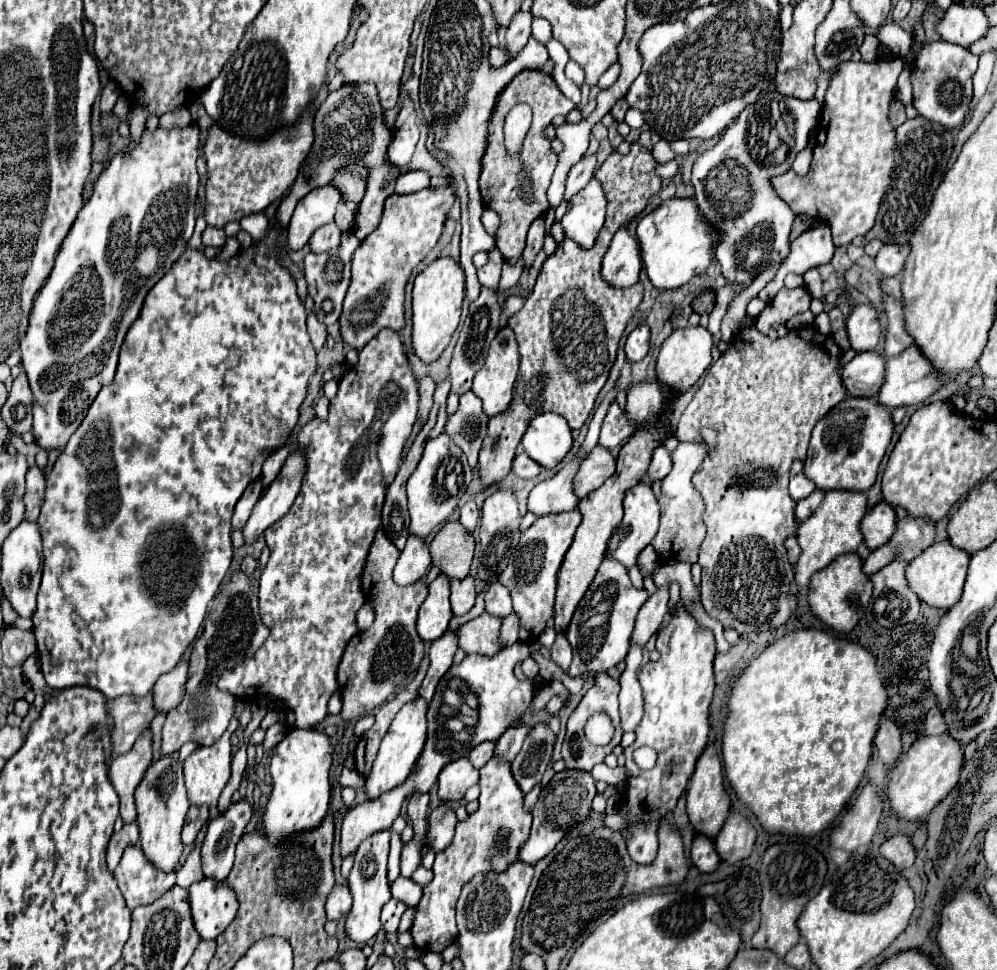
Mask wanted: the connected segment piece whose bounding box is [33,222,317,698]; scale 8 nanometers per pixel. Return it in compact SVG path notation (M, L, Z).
M273 222L271 224L271 230L269 234L263 238L263 242L259 242L257 248L249 248L249 250L241 250L239 254L235 254L231 260L227 262L219 262L215 258L205 258L205 254L201 250L191 250L187 248L181 256L179 256L179 262L175 262L175 266L171 266L171 270L151 288L151 294L147 294L145 298L145 304L143 304L143 310L141 310L141 316L137 318L137 322L131 326L131 330L127 332L127 338L123 340L123 346L121 346L121 354L119 354L119 366L117 366L117 374L113 378L113 382L109 386L105 386L95 402L91 404L89 408L89 414L85 416L85 420L81 422L81 426L75 430L75 434L69 438L65 450L59 454L53 470L49 472L47 476L47 482L45 482L45 500L43 500L43 508L41 508L41 514L39 514L39 520L37 520L37 526L39 526L39 532L41 532L41 538L43 538L43 578L41 578L41 588L39 588L39 598L37 598L37 612L33 614L33 630L35 630L35 636L37 636L37 652L39 652L39 660L41 660L41 672L45 676L45 682L51 690L63 690L63 688L71 688L71 686L89 686L89 688L95 688L99 690L105 698L119 698L119 696L145 696L151 692L153 684L157 682L157 678L161 674L167 674L171 672L177 662L181 660L183 652L187 650L187 646L195 640L197 636L197 630L207 614L207 608L209 608L209 602L213 600L213 596L217 594L229 566L231 566L231 558L233 558L233 546L231 546L231 516L233 516L233 508L237 504L237 500L241 498L243 490L255 482L259 476L261 476L261 466L263 462L269 458L271 452L283 448L299 420L299 406L301 402L305 400L307 396L307 386L309 386L309 378L315 374L317 370L317 352L309 340L309 334L307 334L307 312L305 312L305 306L303 302L299 300L297 296L297 286L295 286L295 280L291 278L289 270L285 270L279 260L277 260L277 250L281 246L279 242L279 226Z

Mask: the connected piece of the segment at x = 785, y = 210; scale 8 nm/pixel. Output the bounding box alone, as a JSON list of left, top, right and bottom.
[691,90,823,284]

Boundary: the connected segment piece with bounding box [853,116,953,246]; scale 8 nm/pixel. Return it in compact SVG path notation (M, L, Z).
M917 116L913 120L907 120L897 130L897 146L895 146L895 166L891 174L891 184L881 200L879 214L875 226L862 236L853 240L858 246L865 246L869 240L879 238L883 244L907 244L913 232L921 226L927 208L931 204L931 198L937 190L937 186L943 180L943 174L947 172L947 164L953 152L953 136L947 128L943 128L937 122L931 122L923 116Z

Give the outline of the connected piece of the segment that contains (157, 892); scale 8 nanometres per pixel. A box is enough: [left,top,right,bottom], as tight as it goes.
[113,846,175,910]

